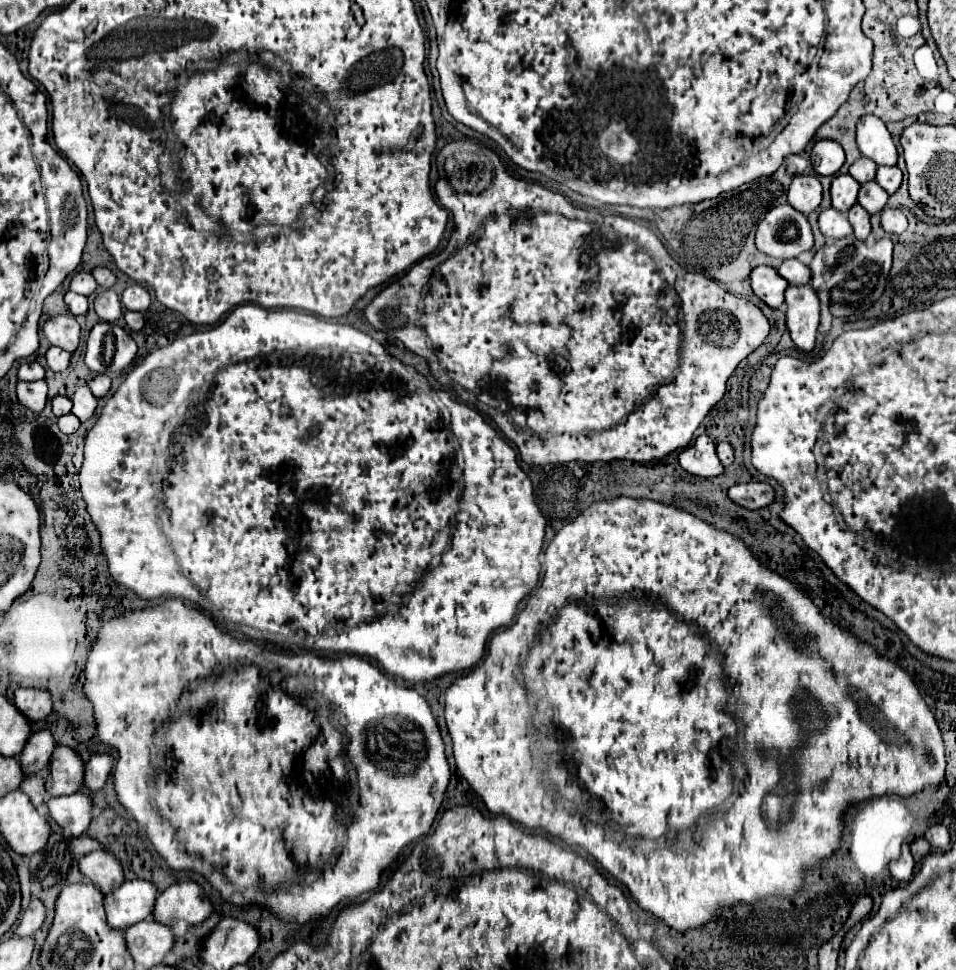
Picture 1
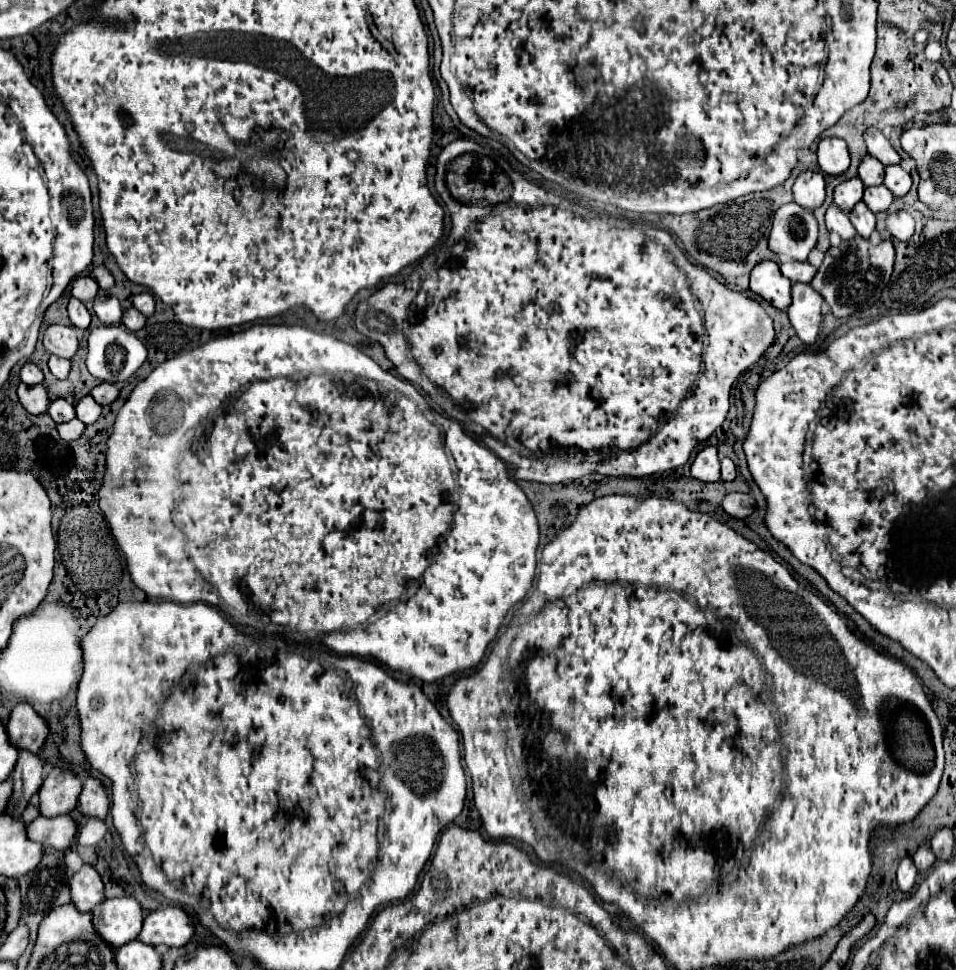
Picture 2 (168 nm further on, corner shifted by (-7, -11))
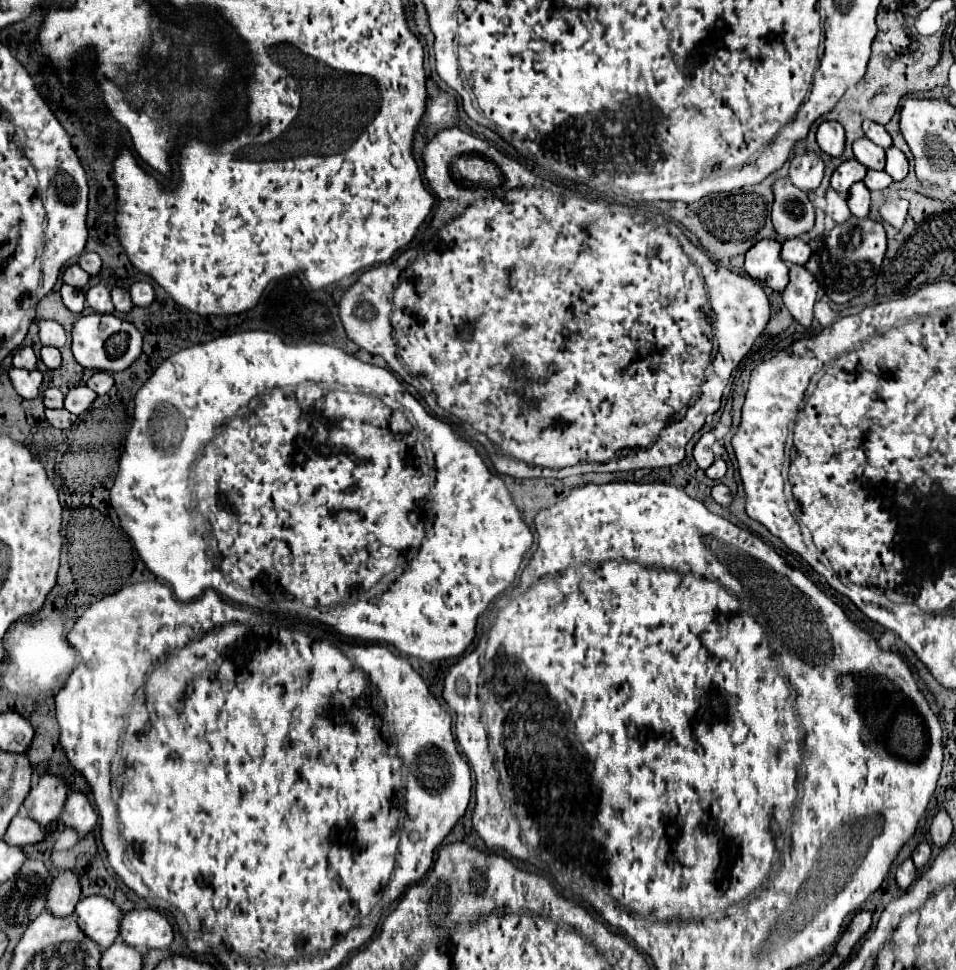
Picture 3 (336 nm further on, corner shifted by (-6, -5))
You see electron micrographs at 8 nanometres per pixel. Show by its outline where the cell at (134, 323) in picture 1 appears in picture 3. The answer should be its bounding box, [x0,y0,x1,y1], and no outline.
[111,287,135,313]

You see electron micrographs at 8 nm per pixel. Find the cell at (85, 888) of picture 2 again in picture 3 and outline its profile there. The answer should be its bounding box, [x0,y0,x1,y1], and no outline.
[47,869,83,917]

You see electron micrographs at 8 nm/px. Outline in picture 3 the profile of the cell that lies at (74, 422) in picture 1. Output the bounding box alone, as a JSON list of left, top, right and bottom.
[45,409,77,429]

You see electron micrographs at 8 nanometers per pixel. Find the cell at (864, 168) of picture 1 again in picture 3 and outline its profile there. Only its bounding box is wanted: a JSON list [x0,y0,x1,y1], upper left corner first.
[853,137,885,171]

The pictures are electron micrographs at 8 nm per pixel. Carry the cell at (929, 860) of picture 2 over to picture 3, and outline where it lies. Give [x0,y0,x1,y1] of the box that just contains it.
[911,841,931,871]

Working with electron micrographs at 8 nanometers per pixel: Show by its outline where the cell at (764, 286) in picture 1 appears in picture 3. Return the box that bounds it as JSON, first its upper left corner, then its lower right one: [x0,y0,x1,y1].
[745,239,789,293]

